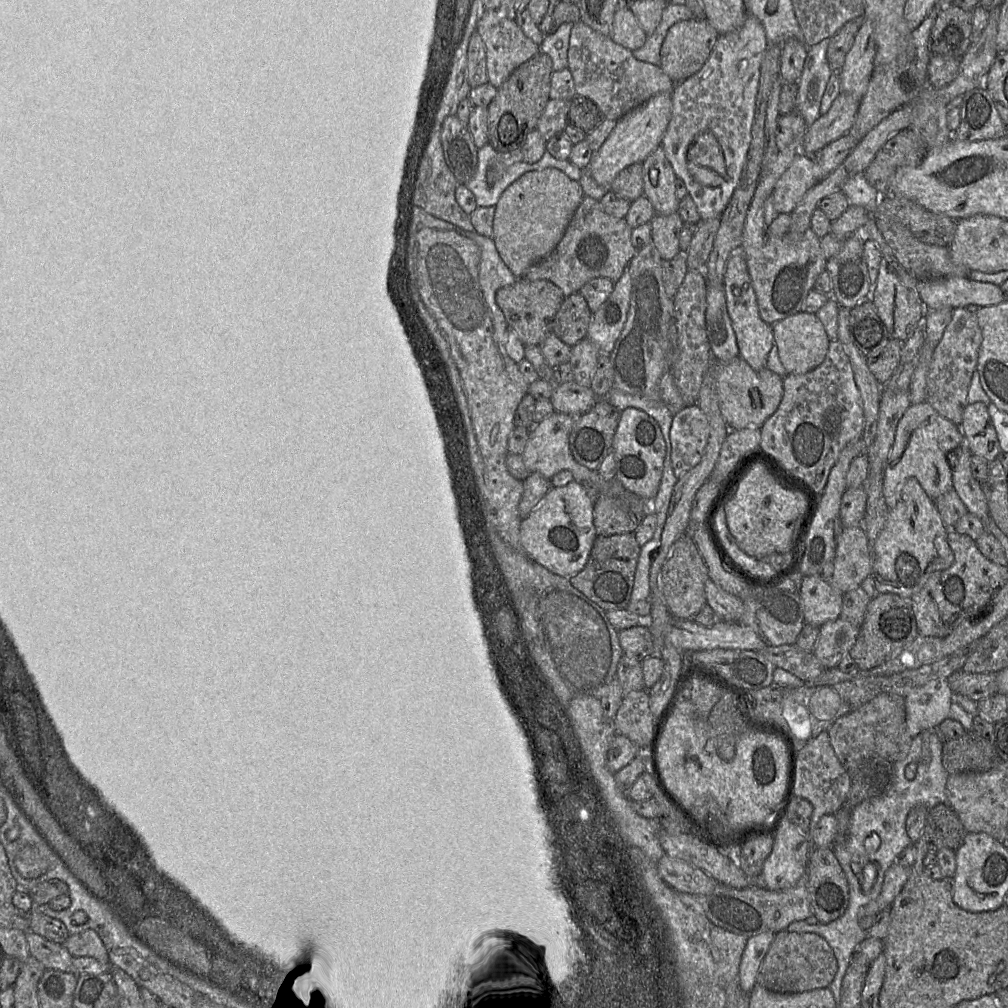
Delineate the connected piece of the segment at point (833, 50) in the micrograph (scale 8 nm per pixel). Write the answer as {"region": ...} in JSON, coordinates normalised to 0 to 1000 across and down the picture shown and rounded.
{"region":[[[850,17],[841,21],[823,38],[820,49],[820,59],[827,72],[833,72],[838,62],[838,57],[847,43],[849,34],[854,28],[857,18],[858,17]]]}

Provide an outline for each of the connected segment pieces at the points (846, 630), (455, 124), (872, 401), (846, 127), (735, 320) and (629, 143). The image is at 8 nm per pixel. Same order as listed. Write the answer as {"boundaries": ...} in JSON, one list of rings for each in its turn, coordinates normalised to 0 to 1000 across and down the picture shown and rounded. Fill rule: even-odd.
{"boundaries":[[[[835,614],[821,616],[813,623],[806,648],[817,663],[828,663],[849,637],[852,622]]],[[[452,114],[442,116],[438,122],[438,143],[441,160],[454,183],[461,183],[473,165],[473,150],[468,134]]],[[[832,304],[831,337],[844,359],[847,377],[853,389],[857,413],[857,450],[861,454],[861,446],[866,442],[870,429],[875,383],[862,367],[859,353],[846,340],[842,327],[842,310],[843,307]]],[[[834,90],[822,110],[801,126],[796,151],[809,154],[820,143],[840,133],[848,120],[854,99]]],[[[734,248],[728,250],[720,261],[718,288],[720,307],[730,333],[733,353],[748,367],[753,368],[760,364],[762,351],[768,343],[768,334],[765,322],[760,321],[754,315],[750,293],[742,272],[740,256]]],[[[655,92],[612,119],[609,128],[585,158],[583,166],[588,178],[597,186],[605,186],[616,169],[638,161],[655,144],[666,113],[667,93]]]]}

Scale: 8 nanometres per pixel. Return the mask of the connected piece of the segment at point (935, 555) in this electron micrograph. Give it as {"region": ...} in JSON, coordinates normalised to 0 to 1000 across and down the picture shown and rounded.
{"region":[[[901,474],[891,499],[882,506],[877,523],[866,540],[864,571],[870,588],[887,588],[904,594],[923,569],[941,563],[946,551],[939,538],[939,528],[928,496],[919,490],[909,474]]]}

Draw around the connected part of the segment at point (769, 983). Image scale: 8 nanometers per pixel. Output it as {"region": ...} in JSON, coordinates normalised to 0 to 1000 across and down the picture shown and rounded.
{"region":[[[769,926],[753,961],[750,976],[772,985],[793,985],[822,980],[830,964],[830,953],[820,934],[809,926]]]}

